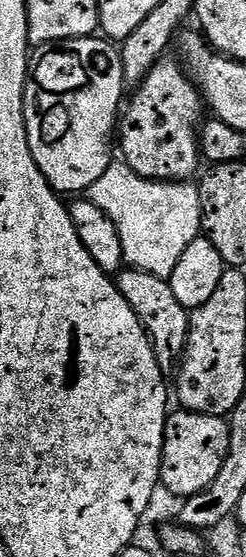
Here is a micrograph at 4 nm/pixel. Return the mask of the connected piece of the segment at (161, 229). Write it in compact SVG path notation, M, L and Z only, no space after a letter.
M113 161L107 173L89 187L87 197L115 221L126 264L143 273L155 273L155 277L169 280L187 245L202 234L201 193L193 181L144 179L128 163Z

